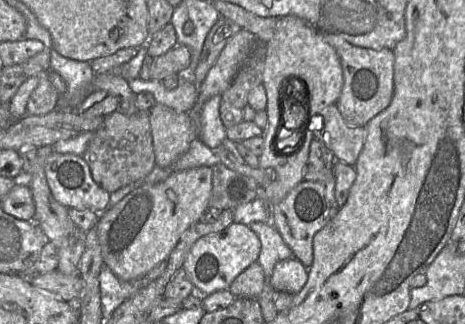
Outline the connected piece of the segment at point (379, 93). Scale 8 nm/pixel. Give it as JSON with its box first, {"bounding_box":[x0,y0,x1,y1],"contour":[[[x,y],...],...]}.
{"bounding_box":[317,32,394,127],"contour":[[[317,32],[336,51],[343,70],[343,87],[336,102],[344,120],[350,126],[365,127],[377,114],[386,109],[393,97],[394,91],[394,62],[393,50],[360,48],[351,45],[340,37]]]}

